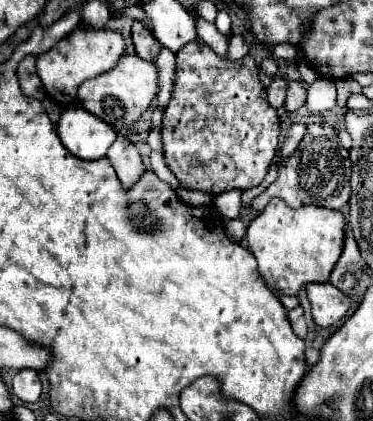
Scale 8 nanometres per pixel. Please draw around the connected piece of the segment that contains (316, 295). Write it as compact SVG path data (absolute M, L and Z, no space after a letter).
M330 282L326 284L308 284L306 286L308 300L312 304L314 324L320 328L328 328L342 320L350 308L350 300Z

